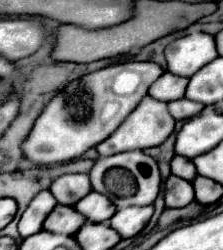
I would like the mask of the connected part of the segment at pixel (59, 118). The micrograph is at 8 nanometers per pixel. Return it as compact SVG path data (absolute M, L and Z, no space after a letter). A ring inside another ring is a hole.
M121 62L103 70L91 72L67 84L37 118L31 134L23 142L23 154L35 164L61 164L79 158L89 148L109 138L117 126L137 108L147 96L149 86L165 70L155 62ZM89 104L89 114L87 112Z

